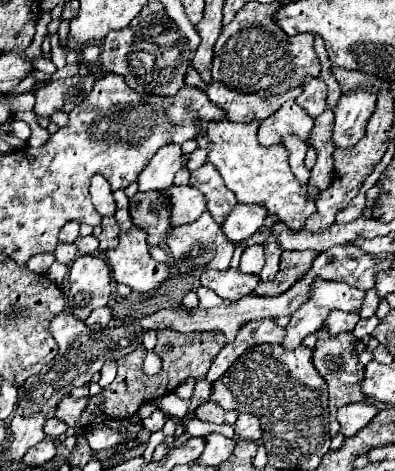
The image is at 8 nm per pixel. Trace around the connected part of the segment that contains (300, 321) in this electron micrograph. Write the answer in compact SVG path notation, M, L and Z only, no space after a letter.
M314 280L308 292L308 300L292 314L286 326L286 338L282 346L286 350L296 348L308 334L322 328L326 316L332 310L342 312L358 312L364 300L364 290L352 288L342 282Z

